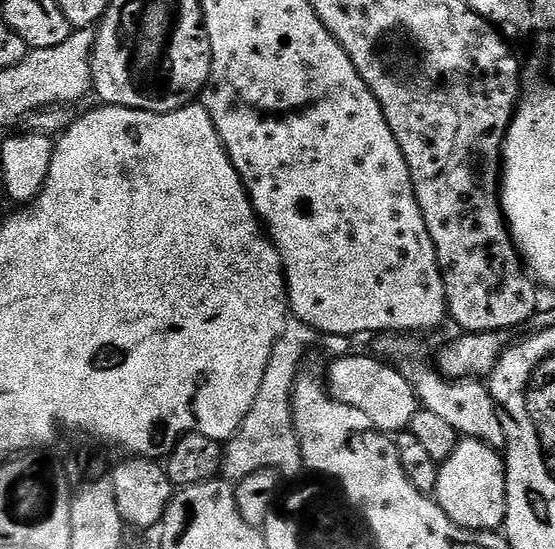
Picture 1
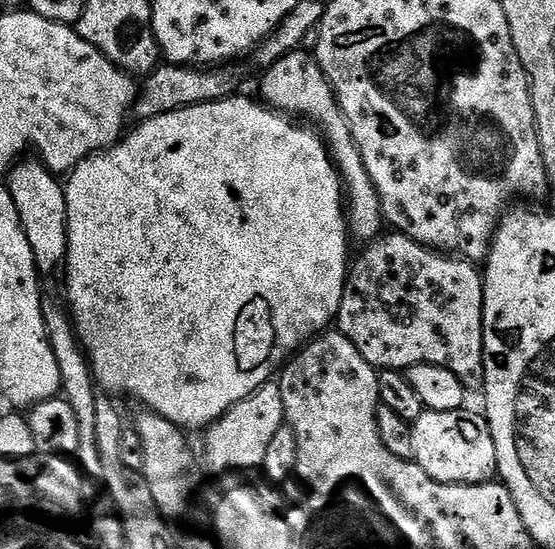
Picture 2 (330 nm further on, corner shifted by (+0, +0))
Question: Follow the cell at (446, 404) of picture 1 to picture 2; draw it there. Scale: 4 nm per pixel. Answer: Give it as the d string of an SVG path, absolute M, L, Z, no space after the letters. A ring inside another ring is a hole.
M392 230L389 233L389 236L387 234L377 236L365 247L368 249L357 260L355 257L351 261L348 269L348 281L344 284L342 306L340 307L340 313L335 318L338 331L345 335L358 348L359 354L366 358L366 362L377 370L385 368L407 369L410 364L408 356L416 356L412 358L423 358L430 364L444 364L454 374L458 374L458 378L464 383L465 389L479 389L484 383L484 277L481 269L473 261L429 248L428 245L420 244L417 240L410 239L402 232Z

